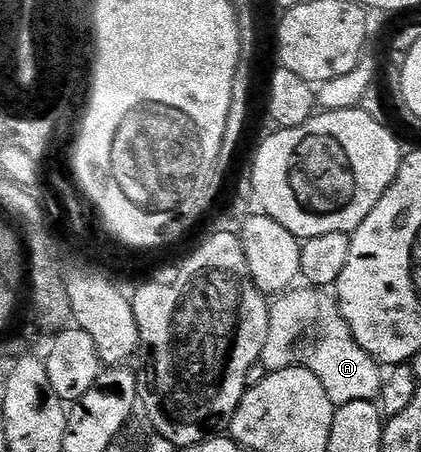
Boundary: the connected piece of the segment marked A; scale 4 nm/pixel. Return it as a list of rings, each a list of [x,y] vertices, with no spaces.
[[[316,287],[298,288],[279,294],[271,302],[267,342],[264,343],[259,364],[269,373],[290,368],[290,354],[307,333],[315,343],[308,349],[306,367],[320,379],[335,407],[343,406],[344,403],[375,400],[382,389],[383,374],[379,362],[356,343],[346,321],[341,317],[335,298],[326,294],[329,292]]]

